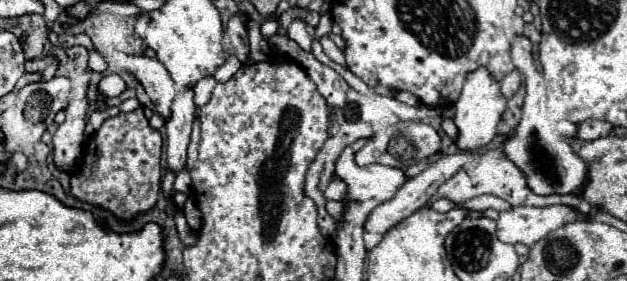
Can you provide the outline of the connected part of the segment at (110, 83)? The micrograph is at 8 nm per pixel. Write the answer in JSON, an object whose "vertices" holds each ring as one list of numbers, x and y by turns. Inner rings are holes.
{"vertices":[[107,75,101,79,99,83,99,91,105,95,105,97,117,97,121,95,123,91,127,89,125,81,119,77,119,75]]}

